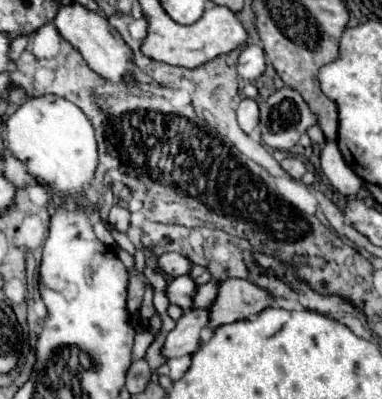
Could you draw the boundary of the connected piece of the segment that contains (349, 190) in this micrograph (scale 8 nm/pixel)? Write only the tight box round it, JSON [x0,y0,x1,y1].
[320,141,364,197]

